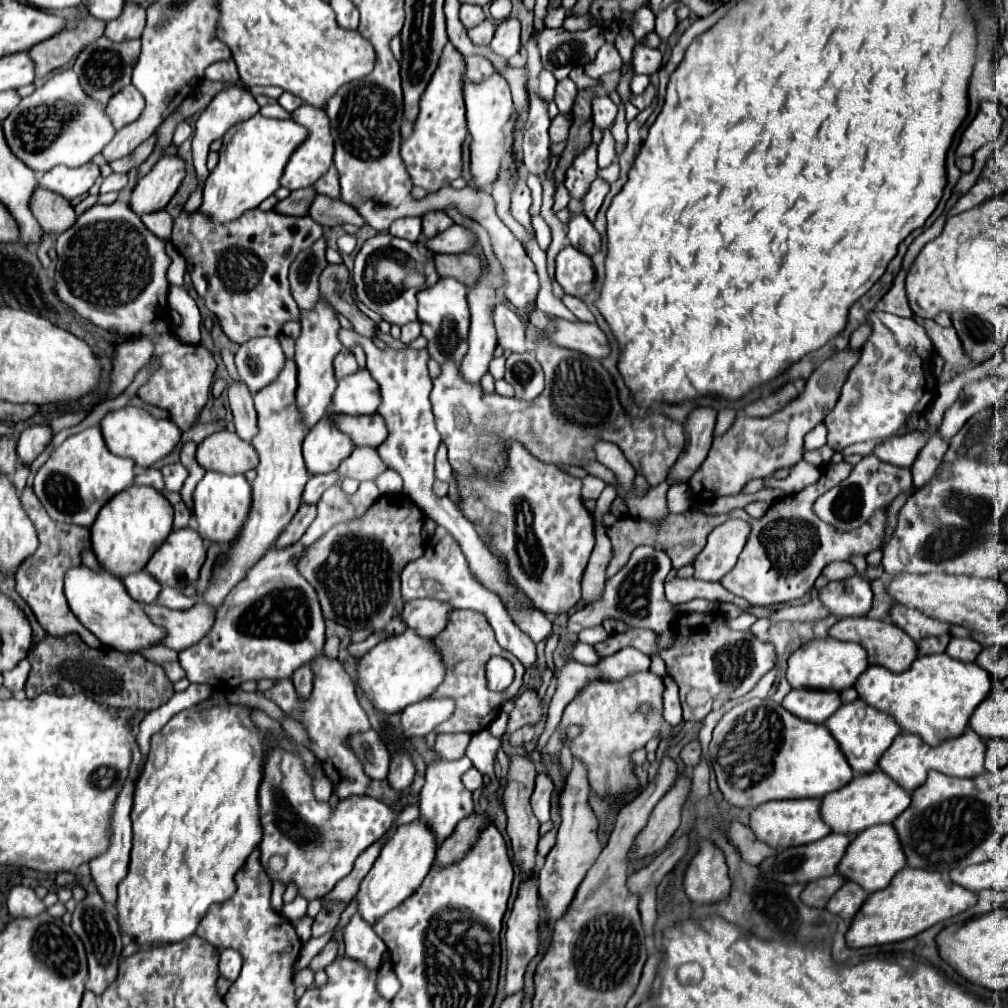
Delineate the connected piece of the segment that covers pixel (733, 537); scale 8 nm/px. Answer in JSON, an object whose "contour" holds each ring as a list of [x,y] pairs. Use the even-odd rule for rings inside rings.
{"contour":[[[728,520],[714,528],[708,544],[694,558],[694,578],[718,582],[728,570],[734,568],[750,536],[750,524],[744,520]]]}

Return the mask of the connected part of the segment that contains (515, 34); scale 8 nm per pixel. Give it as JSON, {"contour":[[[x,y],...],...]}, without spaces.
{"contour":[[[516,18],[502,20],[496,26],[496,34],[490,48],[504,58],[514,56],[520,50],[520,22]]]}

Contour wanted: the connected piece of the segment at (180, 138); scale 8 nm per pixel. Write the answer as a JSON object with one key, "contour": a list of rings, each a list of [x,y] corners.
{"contour":[[[180,122],[178,126],[176,126],[176,132],[174,132],[174,146],[180,146],[186,138],[190,138],[192,136],[192,128],[190,128],[190,124],[188,122]]]}

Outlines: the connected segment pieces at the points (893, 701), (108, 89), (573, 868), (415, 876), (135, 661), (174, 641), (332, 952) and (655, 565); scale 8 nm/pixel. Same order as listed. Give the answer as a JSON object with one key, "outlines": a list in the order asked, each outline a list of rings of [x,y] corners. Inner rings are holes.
{"outlines":[[[[932,654],[918,656],[902,674],[894,674],[882,666],[868,666],[854,688],[870,706],[890,714],[904,732],[918,734],[930,746],[938,746],[938,742],[956,738],[968,728],[974,708],[990,694],[992,680],[978,664],[958,662],[948,658],[948,654]]],[[[102,36],[78,54],[72,70],[78,74],[80,84],[86,90],[86,94],[90,94],[94,100],[106,104],[118,90],[122,90],[122,86],[130,84],[132,68],[134,68],[134,62],[138,60],[138,54],[140,54],[140,40],[112,42],[106,36]]],[[[574,758],[572,772],[568,776],[566,788],[560,798],[560,814],[562,814],[562,824],[558,828],[558,840],[556,846],[550,850],[546,856],[546,862],[542,870],[538,870],[538,894],[540,894],[540,906],[546,914],[546,922],[554,924],[556,920],[562,918],[562,914],[568,912],[568,906],[576,894],[576,888],[580,886],[582,878],[586,876],[588,868],[596,862],[598,854],[602,852],[602,846],[598,842],[598,820],[594,810],[588,804],[588,776],[586,776],[586,766],[578,758]]],[[[416,818],[410,824],[400,826],[394,838],[388,844],[384,844],[380,856],[376,858],[372,870],[362,880],[358,890],[358,912],[366,922],[374,924],[382,914],[386,914],[386,910],[392,910],[410,894],[414,894],[414,890],[422,884],[422,880],[432,868],[436,846],[438,846],[434,838],[436,836],[430,830],[430,826],[422,818]]],[[[70,634],[66,638],[44,636],[30,652],[30,676],[26,680],[26,696],[36,698],[42,692],[52,694],[84,694],[108,708],[132,708],[150,712],[162,706],[172,694],[172,682],[166,678],[162,666],[148,662],[142,654],[124,654],[112,648],[94,650],[88,648],[80,636]]],[[[198,602],[188,610],[170,610],[158,604],[148,604],[144,606],[144,612],[154,624],[168,630],[164,644],[176,652],[198,644],[210,632],[216,620],[214,606],[208,606],[206,602]]],[[[332,938],[332,940],[322,948],[322,952],[310,962],[310,968],[312,968],[314,972],[324,970],[336,956],[338,956],[338,942]]],[[[638,546],[626,566],[618,570],[612,578],[606,580],[602,598],[574,612],[568,620],[568,630],[578,634],[582,628],[600,626],[606,618],[614,618],[624,622],[628,628],[648,628],[654,632],[664,632],[670,628],[676,612],[674,606],[664,596],[664,580],[672,570],[672,562],[666,552],[656,550],[652,546]]]]}

